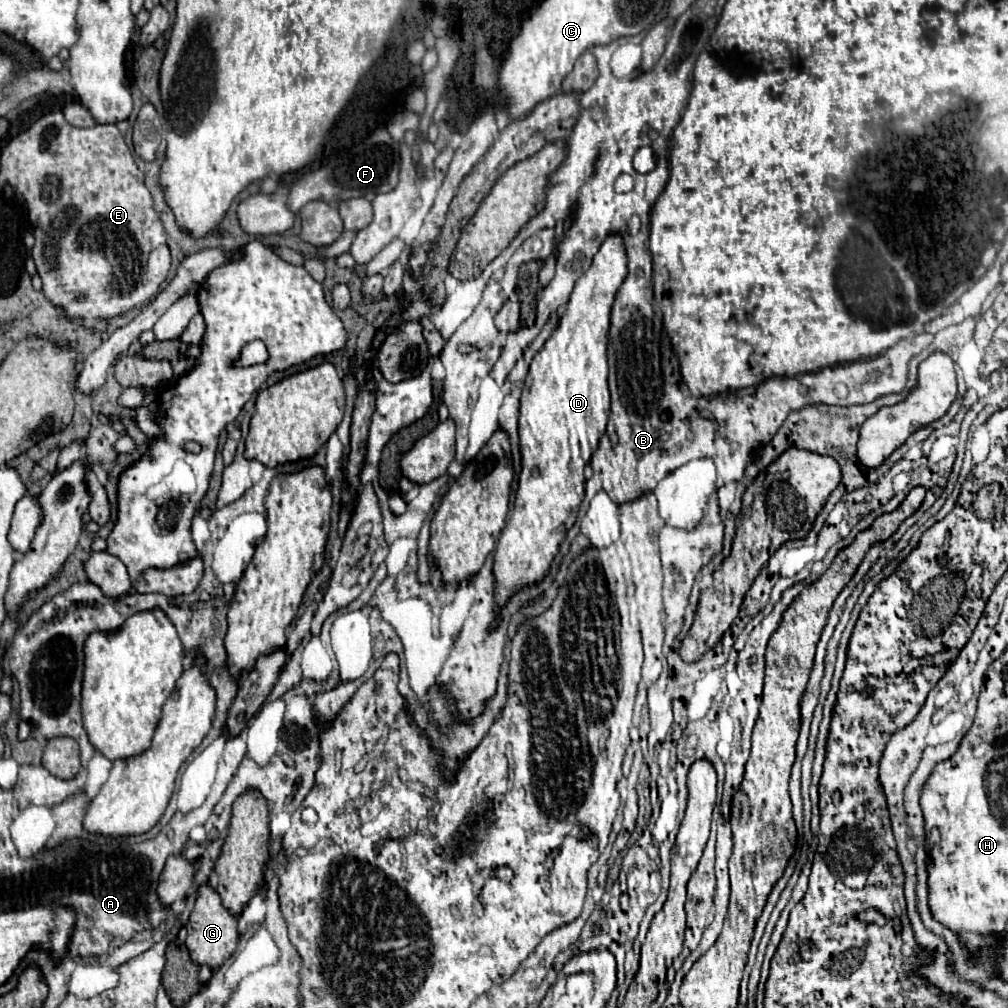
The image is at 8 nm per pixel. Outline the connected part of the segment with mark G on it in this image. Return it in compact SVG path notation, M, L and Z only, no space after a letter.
M204 885L198 889L198 899L194 905L194 911L188 919L186 925L188 931L188 939L186 939L186 947L190 951L190 957L196 965L208 965L212 971L220 969L224 965L224 961L228 957L232 957L232 953L236 951L238 945L238 921L226 911L226 907L220 901L220 895L210 887Z

